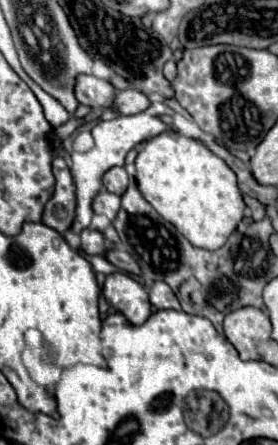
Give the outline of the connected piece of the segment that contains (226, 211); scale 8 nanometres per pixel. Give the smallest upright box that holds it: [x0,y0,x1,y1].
[135,129,245,247]

